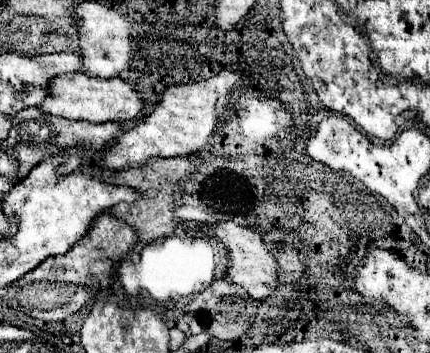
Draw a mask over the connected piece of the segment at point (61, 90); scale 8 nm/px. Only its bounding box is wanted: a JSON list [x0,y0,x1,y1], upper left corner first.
[37,72,145,122]

